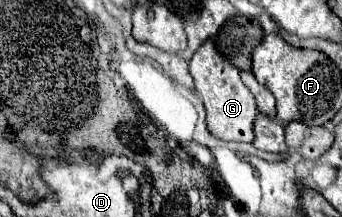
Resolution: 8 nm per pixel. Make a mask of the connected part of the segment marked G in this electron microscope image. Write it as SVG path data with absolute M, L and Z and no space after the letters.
M207 39L191 57L189 73L195 81L195 91L201 95L207 111L207 129L211 135L223 141L253 141L253 121L257 115L257 105L251 91L239 77L239 69L221 57L211 39Z

